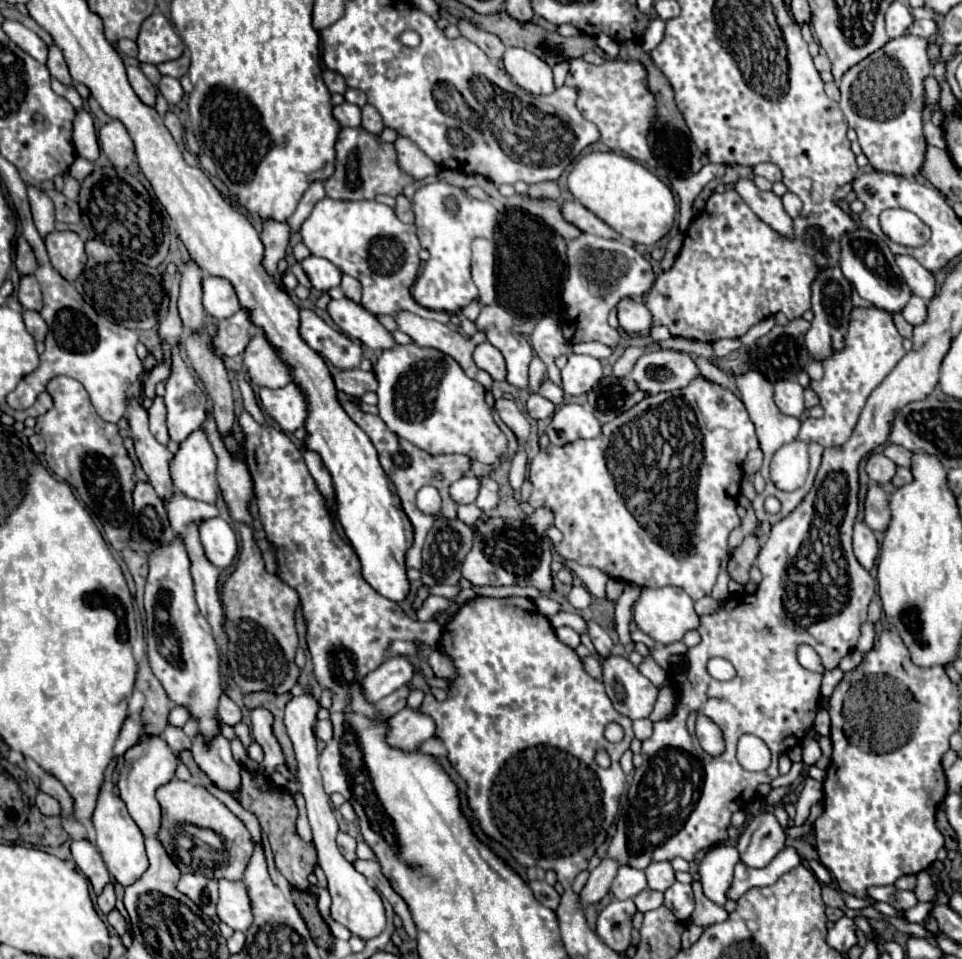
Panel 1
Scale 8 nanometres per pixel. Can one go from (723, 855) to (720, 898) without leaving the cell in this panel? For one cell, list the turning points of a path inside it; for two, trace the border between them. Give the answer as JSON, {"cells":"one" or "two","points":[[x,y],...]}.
{"cells":"one","points":[[713,882]]}

